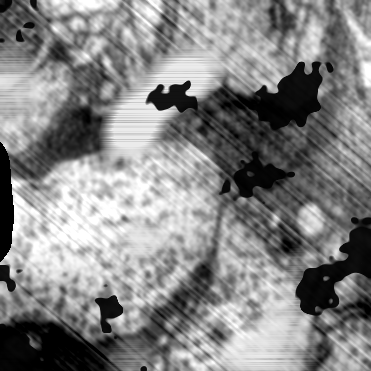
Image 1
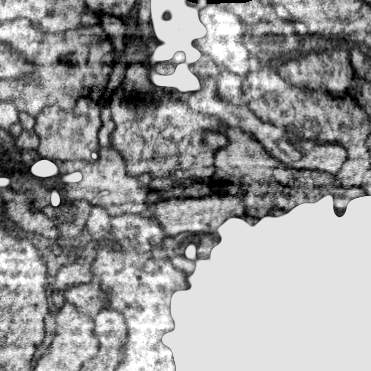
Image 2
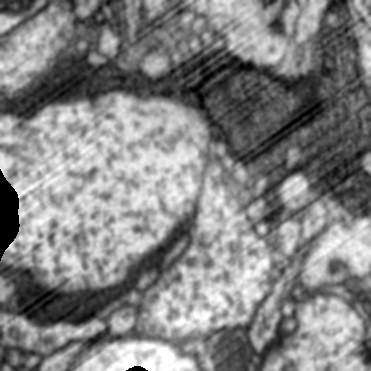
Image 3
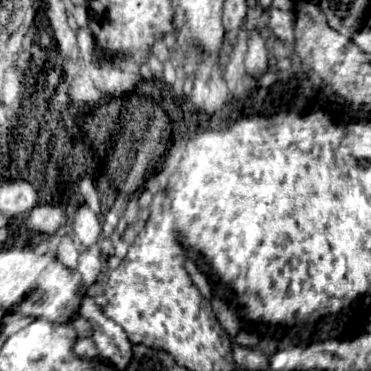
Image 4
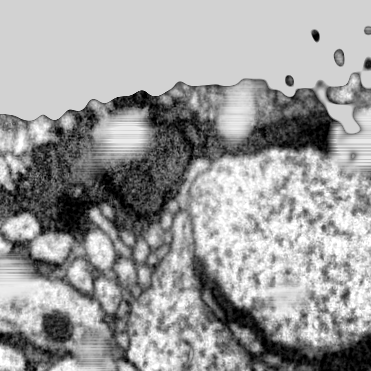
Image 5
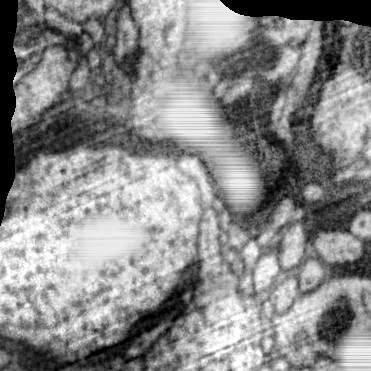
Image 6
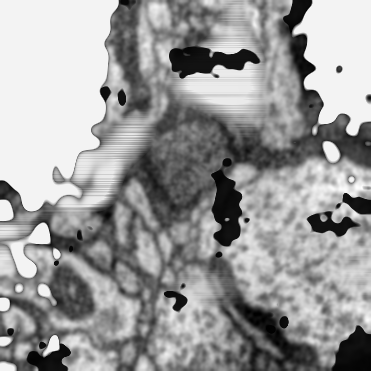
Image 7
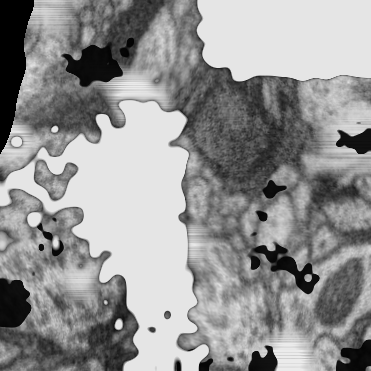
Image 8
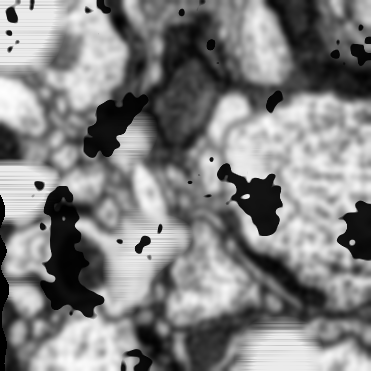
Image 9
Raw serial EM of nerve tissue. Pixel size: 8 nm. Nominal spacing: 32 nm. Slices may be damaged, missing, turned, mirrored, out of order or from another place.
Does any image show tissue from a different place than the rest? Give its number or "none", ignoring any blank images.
2

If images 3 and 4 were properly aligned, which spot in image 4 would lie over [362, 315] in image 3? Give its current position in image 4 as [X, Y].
[0, 344]

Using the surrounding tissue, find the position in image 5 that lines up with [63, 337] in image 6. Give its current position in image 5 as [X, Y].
[328, 334]

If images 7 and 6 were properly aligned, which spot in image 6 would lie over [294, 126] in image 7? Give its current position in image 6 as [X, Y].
[142, 115]

